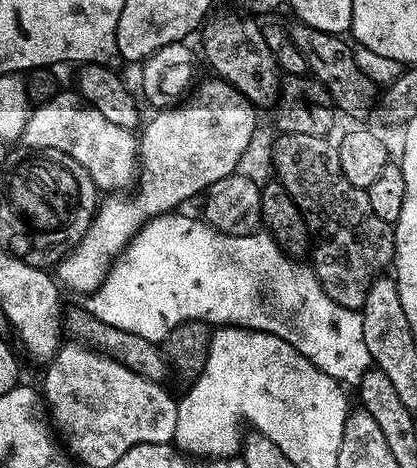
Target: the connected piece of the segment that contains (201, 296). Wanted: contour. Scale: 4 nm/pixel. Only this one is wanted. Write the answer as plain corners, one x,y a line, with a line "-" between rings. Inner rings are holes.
180,210
168,212
164,216
156,216
152,220
148,220
141,226
140,233
116,257
111,270
108,271
107,278
100,283
95,292
91,293
89,300
92,301
87,301
86,304
88,311
94,313
102,322
106,322
110,326
118,326
118,330
130,330
130,334
142,334
142,338
157,342
163,342
170,334
170,330
174,330
174,326
185,324
187,320
204,320
209,326
235,326
253,328
259,332
269,332
290,342
290,346
297,348
309,362
318,366
318,370
322,370
322,374
330,374
330,378
334,378
339,384
345,386
359,385
360,379
368,373
369,368
373,367
373,363
370,350
366,348
366,333
362,330
362,318
357,309
338,306
338,302
334,302
334,298
330,298
330,294
326,294
326,290
322,290
314,269
307,263
297,262
288,253
283,252
267,231
257,230
246,236
227,236
224,232
217,232
215,228
208,227
203,219
196,217
195,220
194,217
183,216
182,213
183,211

